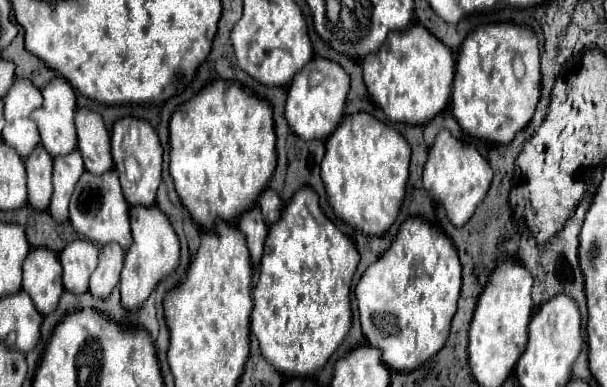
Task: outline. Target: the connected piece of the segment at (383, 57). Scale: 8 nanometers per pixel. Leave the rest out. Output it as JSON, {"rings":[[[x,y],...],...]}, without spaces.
{"rings":[[[419,23],[405,31],[393,31],[387,35],[383,47],[379,47],[377,53],[367,55],[361,67],[369,95],[383,109],[389,121],[423,125],[449,101],[455,75],[453,53]]]}

